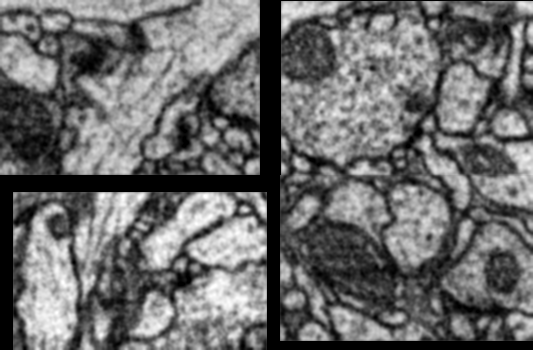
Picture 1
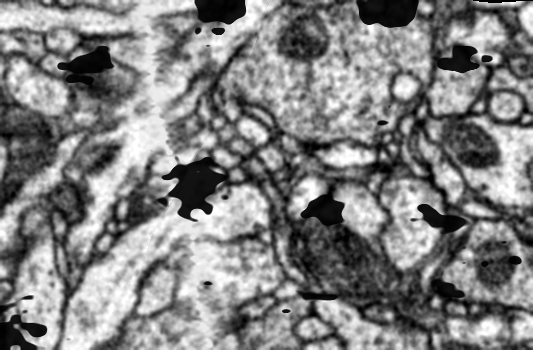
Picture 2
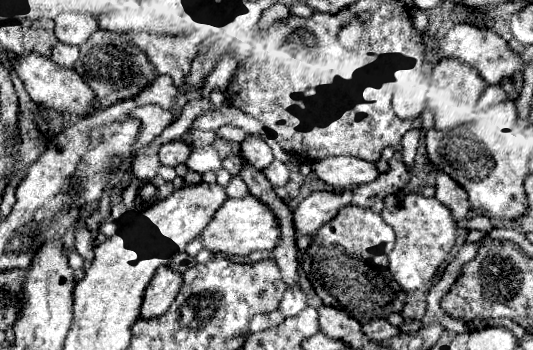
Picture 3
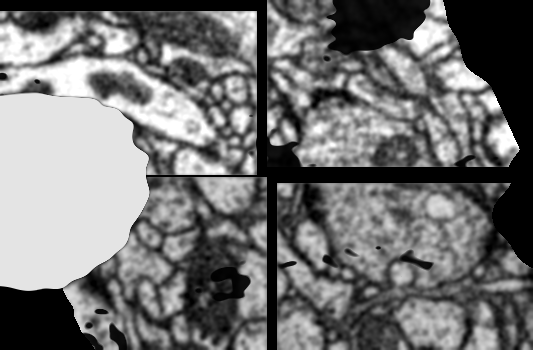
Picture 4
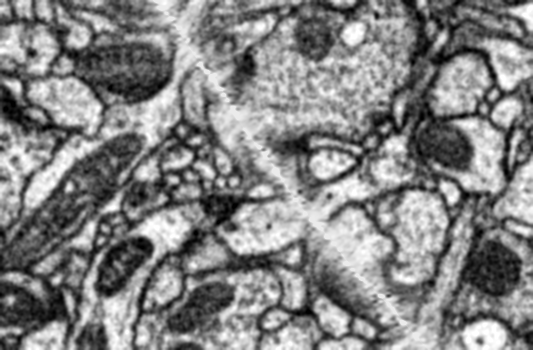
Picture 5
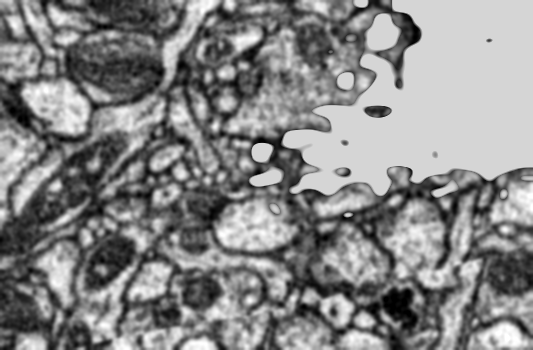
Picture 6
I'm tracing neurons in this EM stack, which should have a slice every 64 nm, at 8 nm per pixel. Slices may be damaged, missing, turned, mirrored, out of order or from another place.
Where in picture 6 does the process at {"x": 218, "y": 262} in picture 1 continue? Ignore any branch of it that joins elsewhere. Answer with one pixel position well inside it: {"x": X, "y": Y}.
{"x": 259, "y": 226}

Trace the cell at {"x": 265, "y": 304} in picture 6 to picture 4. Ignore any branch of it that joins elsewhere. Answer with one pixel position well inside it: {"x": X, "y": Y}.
{"x": 151, "y": 238}

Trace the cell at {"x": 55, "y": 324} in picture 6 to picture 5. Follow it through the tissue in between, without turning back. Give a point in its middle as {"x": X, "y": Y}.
{"x": 70, "y": 301}

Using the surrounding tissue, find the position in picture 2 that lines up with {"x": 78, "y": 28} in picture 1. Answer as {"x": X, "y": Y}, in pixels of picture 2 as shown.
{"x": 81, "y": 44}

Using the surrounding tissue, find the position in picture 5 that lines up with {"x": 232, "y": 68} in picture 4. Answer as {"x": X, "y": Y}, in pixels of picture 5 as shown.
{"x": 153, "y": 154}

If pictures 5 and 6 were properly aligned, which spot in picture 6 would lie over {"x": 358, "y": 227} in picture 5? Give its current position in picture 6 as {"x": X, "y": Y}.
{"x": 353, "y": 234}

